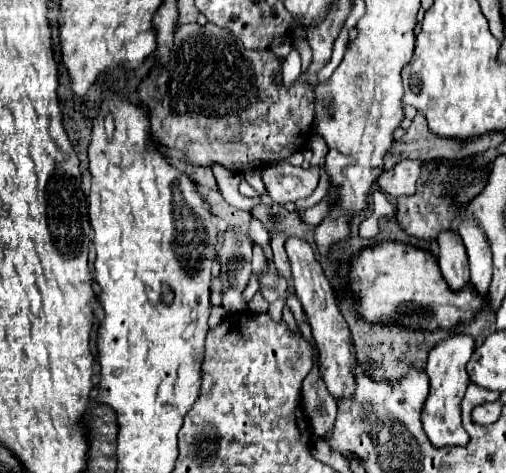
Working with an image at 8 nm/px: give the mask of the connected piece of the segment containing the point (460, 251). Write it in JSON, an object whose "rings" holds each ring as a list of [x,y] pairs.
{"rings":[[[444,230],[438,236],[440,242],[440,254],[438,264],[440,270],[450,284],[450,288],[460,290],[470,282],[470,270],[468,270],[468,256],[466,246],[458,234],[458,230]]]}

